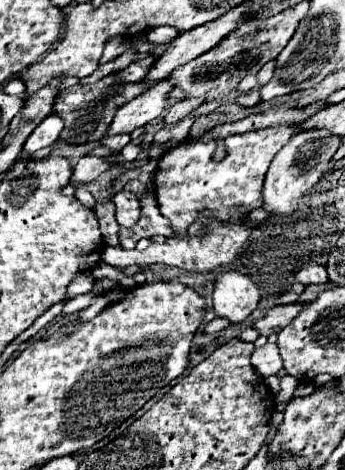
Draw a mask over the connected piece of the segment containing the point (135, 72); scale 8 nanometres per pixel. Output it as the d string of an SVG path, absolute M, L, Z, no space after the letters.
M147 56L141 62L133 62L129 68L121 70L117 74L117 84L129 84L129 82L141 82L145 78L145 74L149 72L149 68L153 66L155 56Z

